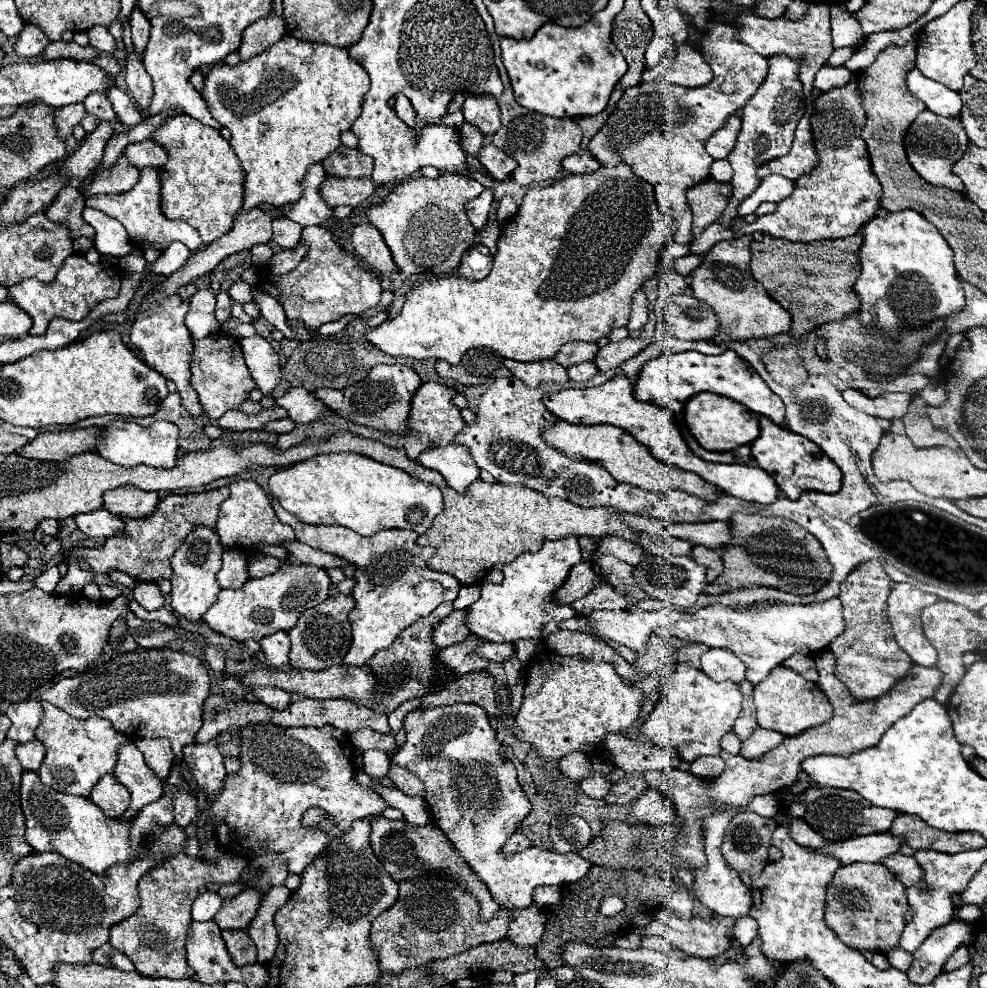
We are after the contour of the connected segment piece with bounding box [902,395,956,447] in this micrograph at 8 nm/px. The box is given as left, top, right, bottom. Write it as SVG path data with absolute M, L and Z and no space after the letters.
M914 395L908 413L902 417L904 425L906 425L906 433L910 437L910 441L916 447L938 447L938 445L948 445L948 447L956 447L956 441L952 439L952 435L948 431L938 429L926 411L926 403L920 395Z

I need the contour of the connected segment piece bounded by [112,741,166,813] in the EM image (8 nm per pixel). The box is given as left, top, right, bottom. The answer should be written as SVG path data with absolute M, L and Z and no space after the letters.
M128 741L122 743L116 751L118 759L112 769L112 775L130 791L130 813L138 813L144 805L154 803L164 797L164 781L158 779L158 775L146 765L144 755L138 751L138 747Z

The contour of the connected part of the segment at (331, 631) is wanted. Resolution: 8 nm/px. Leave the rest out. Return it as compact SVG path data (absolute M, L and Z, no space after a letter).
M336 595L304 611L298 623L288 631L291 642L289 662L298 669L312 669L312 671L324 671L332 665L342 665L342 659L352 643L352 635L350 635L352 627L348 623L348 613L352 609L354 609L354 599L350 595Z

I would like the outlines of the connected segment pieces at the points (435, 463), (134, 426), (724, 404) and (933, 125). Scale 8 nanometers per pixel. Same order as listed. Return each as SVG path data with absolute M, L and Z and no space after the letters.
M448 443L446 447L432 445L420 453L418 463L428 469L434 469L444 475L448 485L460 493L466 491L470 483L474 483L478 475L478 465L474 463L468 447L460 443Z
M114 419L108 421L102 427L96 427L98 431L98 441L94 451L104 457L110 463L124 465L124 467L136 467L140 463L152 465L152 467L174 467L174 461L178 457L178 427L168 421L156 421L148 427L142 427L134 421L124 421L124 419Z
M716 393L694 395L684 407L684 417L690 427L690 433L708 451L732 451L740 445L748 445L758 437L760 431L756 413L748 411L742 403L736 403L728 397L720 397Z
M926 109L910 125L910 129L904 137L904 145L906 145L908 161L912 163L912 167L916 169L916 173L922 179L926 179L928 183L934 183L938 187L964 191L962 181L952 173L952 167L962 159L962 155L966 153L966 149L970 145L970 139L968 139L958 117L940 117L940 115L934 115L932 111Z

